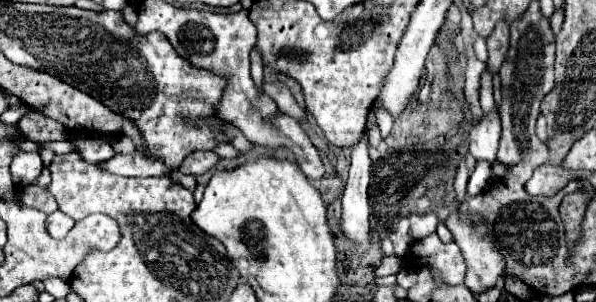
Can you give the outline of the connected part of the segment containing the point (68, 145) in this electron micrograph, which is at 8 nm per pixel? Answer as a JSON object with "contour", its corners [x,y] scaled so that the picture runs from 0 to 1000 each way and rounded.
{"contour":[[[119,464],[76,470],[76,477],[65,477],[65,490],[82,490],[82,497],[89,497],[92,510],[112,510],[112,503],[122,503],[122,470],[119,470]]]}

